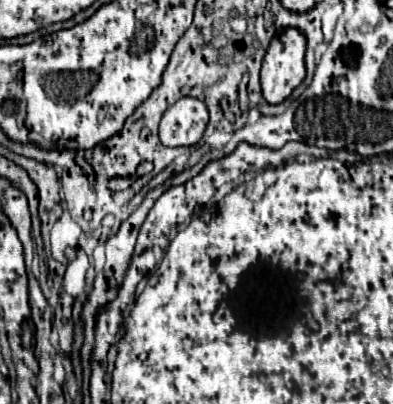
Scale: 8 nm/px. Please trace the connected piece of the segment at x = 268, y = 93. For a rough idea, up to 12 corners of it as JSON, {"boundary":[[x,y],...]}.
{"boundary":[[294,28],[270,42],[260,74],[268,104],[306,76],[306,38]]}

